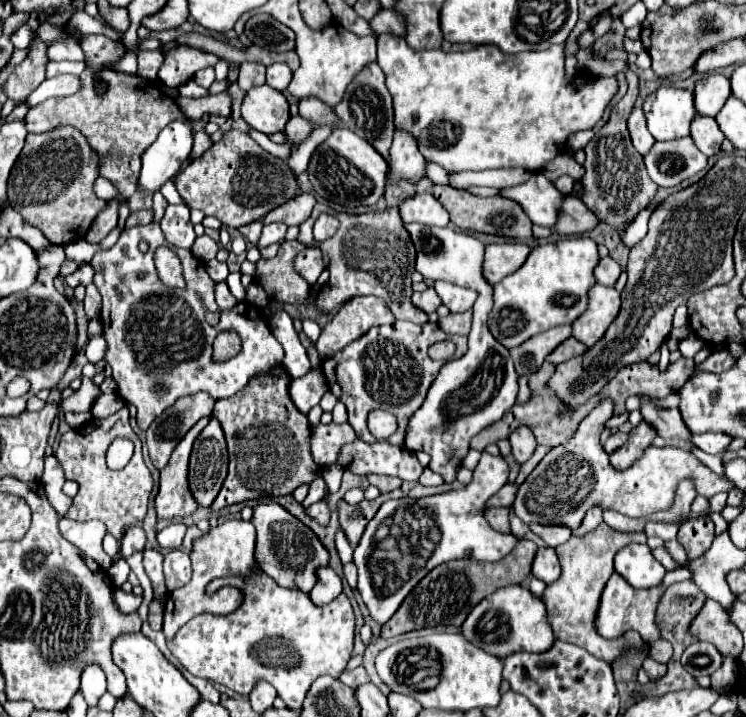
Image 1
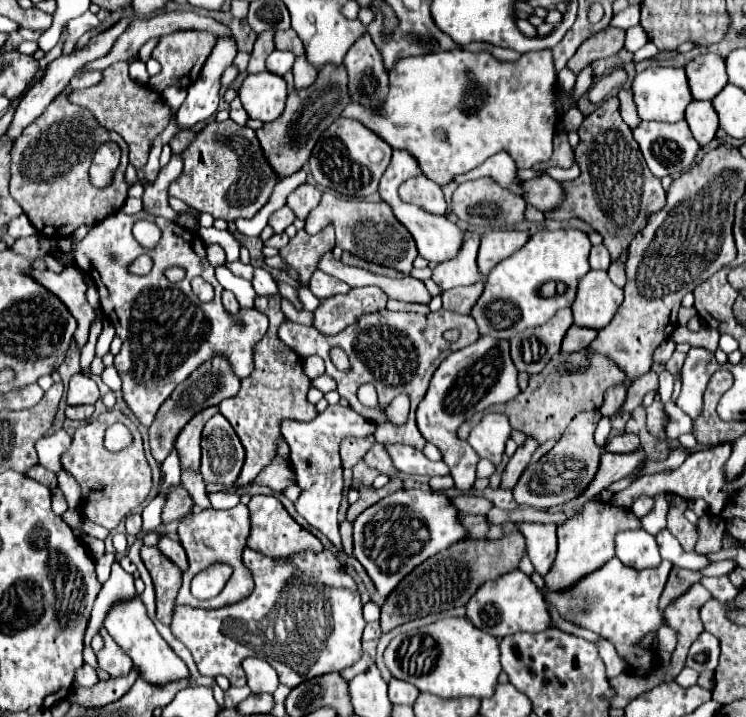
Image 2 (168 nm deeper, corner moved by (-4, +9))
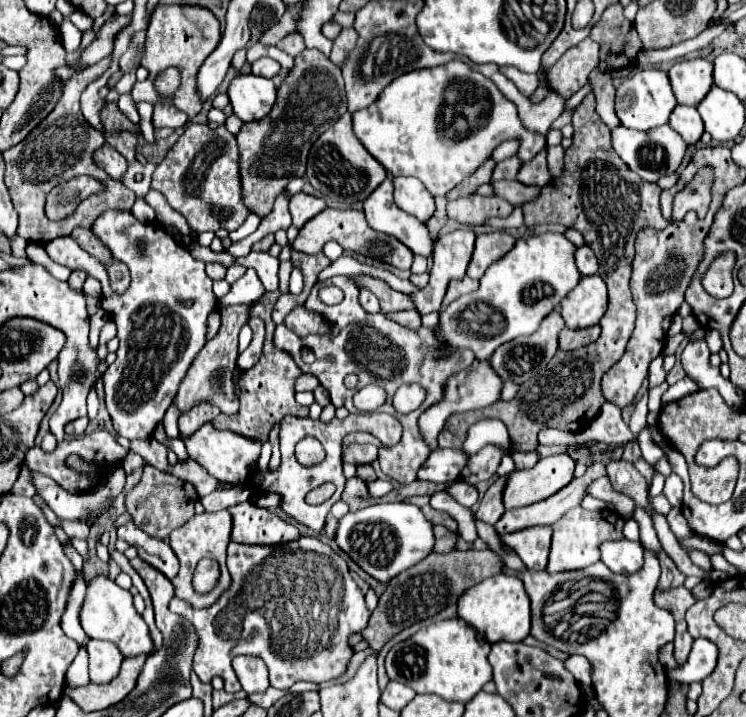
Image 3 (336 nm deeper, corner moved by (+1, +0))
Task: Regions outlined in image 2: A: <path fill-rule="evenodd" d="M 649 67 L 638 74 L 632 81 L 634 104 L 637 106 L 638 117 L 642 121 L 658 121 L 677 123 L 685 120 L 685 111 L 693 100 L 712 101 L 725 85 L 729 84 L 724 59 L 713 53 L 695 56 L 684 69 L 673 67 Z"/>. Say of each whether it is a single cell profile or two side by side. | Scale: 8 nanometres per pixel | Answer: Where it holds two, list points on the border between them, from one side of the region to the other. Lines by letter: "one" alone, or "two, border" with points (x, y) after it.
A: two, border (684, 69), (689, 92), (693, 99)

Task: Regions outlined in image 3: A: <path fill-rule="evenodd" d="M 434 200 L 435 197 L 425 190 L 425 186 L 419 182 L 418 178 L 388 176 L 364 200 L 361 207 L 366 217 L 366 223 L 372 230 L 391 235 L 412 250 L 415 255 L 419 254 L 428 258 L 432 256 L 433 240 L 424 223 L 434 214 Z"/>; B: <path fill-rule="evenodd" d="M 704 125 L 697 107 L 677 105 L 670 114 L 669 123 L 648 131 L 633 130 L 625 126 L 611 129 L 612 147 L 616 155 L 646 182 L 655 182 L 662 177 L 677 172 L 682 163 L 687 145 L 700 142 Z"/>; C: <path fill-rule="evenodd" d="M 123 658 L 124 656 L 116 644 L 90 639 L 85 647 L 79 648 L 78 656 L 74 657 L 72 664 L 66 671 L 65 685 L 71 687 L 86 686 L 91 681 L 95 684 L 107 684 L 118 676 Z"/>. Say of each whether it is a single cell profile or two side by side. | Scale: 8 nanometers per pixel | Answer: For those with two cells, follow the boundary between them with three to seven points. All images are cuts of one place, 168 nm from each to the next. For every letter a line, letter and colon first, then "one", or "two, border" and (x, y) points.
A: two, border (391, 177), (392, 200), (402, 210), (415, 216), (423, 223)
B: two, border (669, 123), (678, 134), (686, 145)
C: two, border (85, 646), (88, 655), (88, 676), (91, 680)

